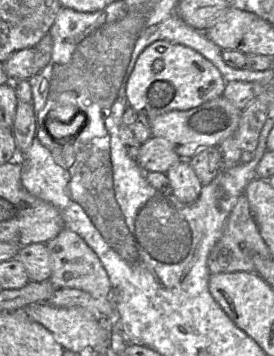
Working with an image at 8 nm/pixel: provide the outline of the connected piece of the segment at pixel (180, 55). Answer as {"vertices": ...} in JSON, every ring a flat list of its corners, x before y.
{"vertices":[[157,40,138,56,126,86,128,105,137,113,139,121,152,121,173,110,187,111,222,96,227,82,216,66,197,51,177,43]]}

